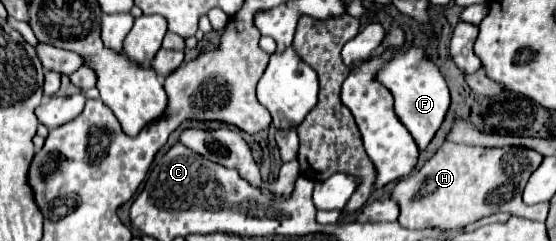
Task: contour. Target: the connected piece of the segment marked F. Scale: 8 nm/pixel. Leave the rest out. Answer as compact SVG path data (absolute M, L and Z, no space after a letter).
M410 46L410 48L406 48L406 52L398 54L398 56L394 54L390 60L386 60L386 64L376 72L374 78L384 88L388 88L388 92L394 98L394 112L396 112L398 120L406 126L406 130L414 138L416 146L420 150L424 150L430 144L430 140L434 138L436 130L442 126L444 116L450 106L450 92L448 92L446 80L444 80L442 72L438 70L438 66L428 60L424 48Z

